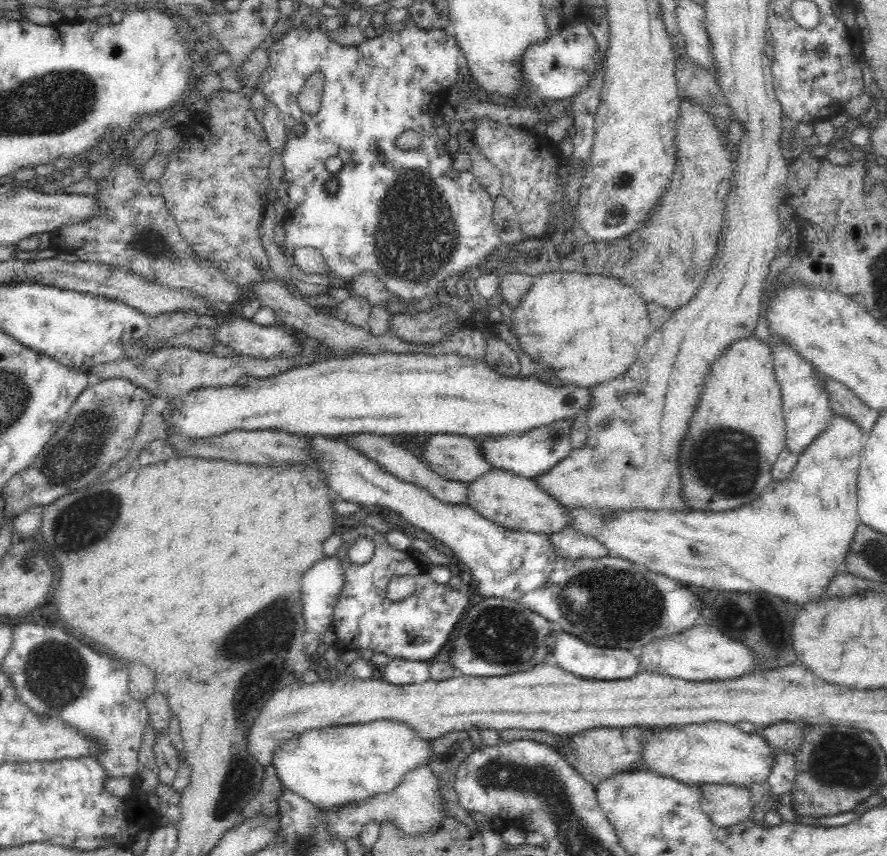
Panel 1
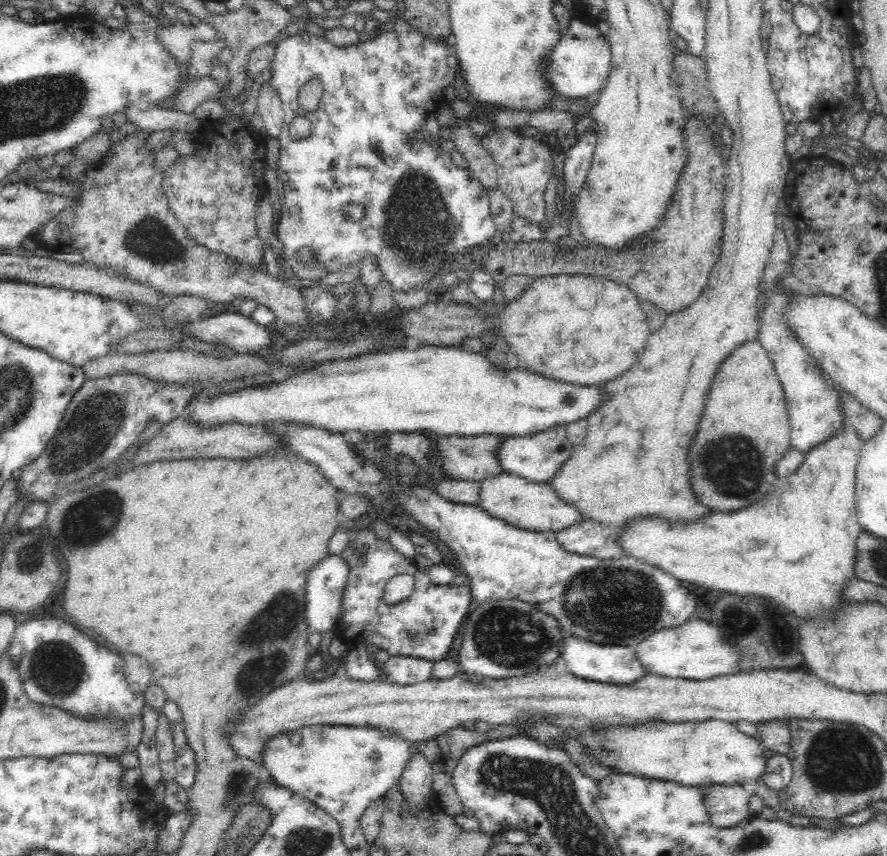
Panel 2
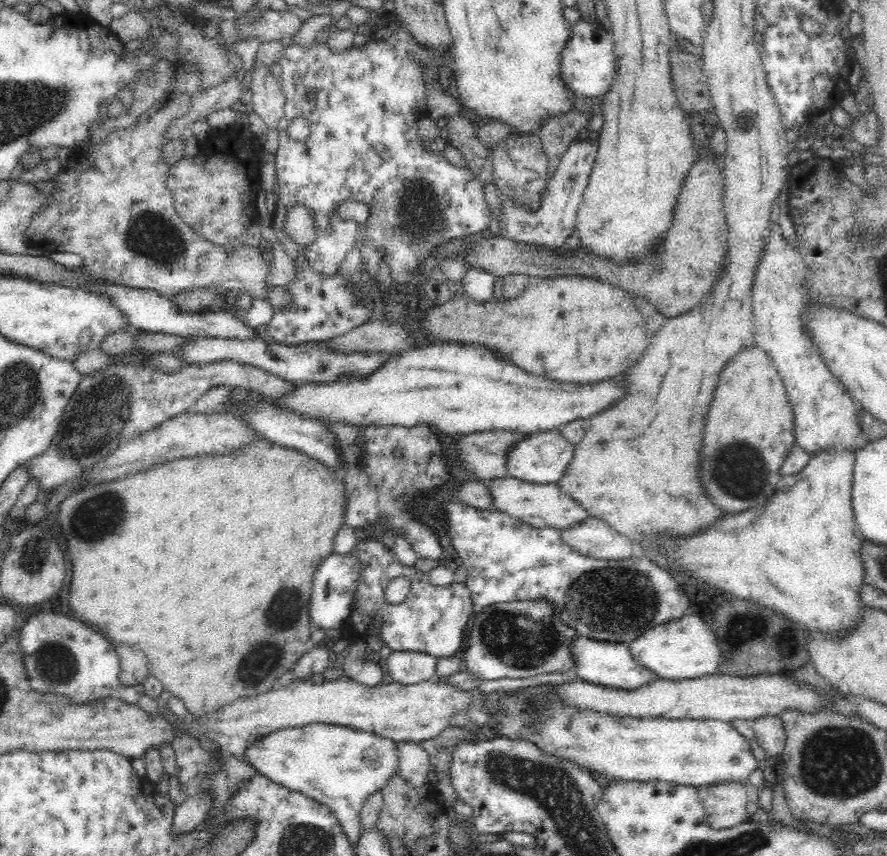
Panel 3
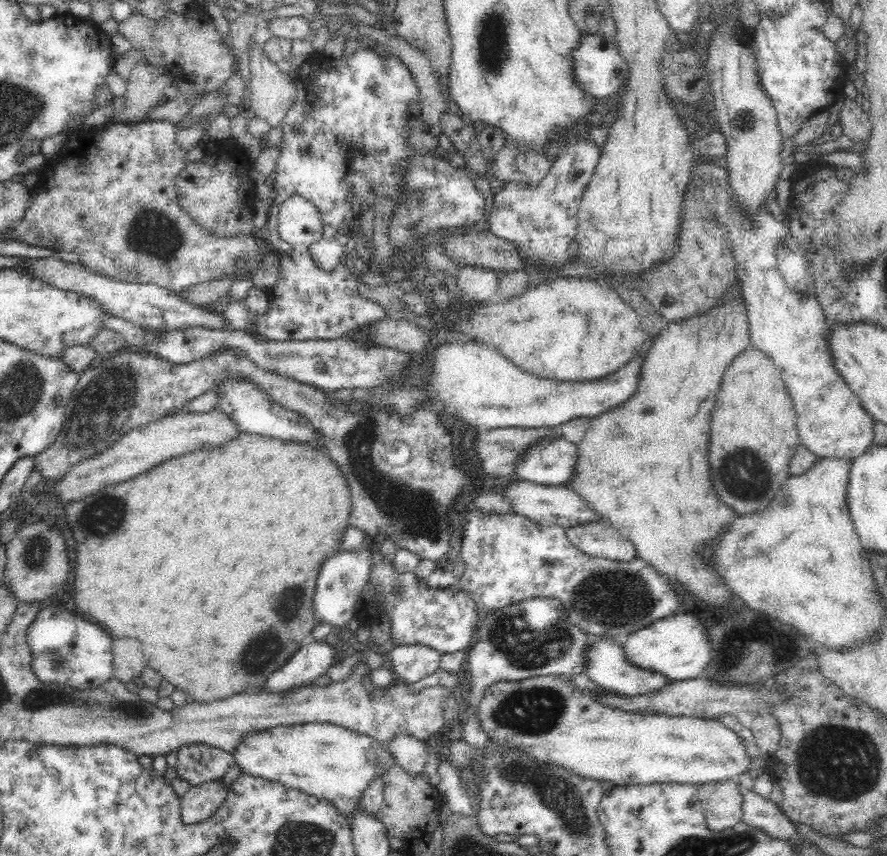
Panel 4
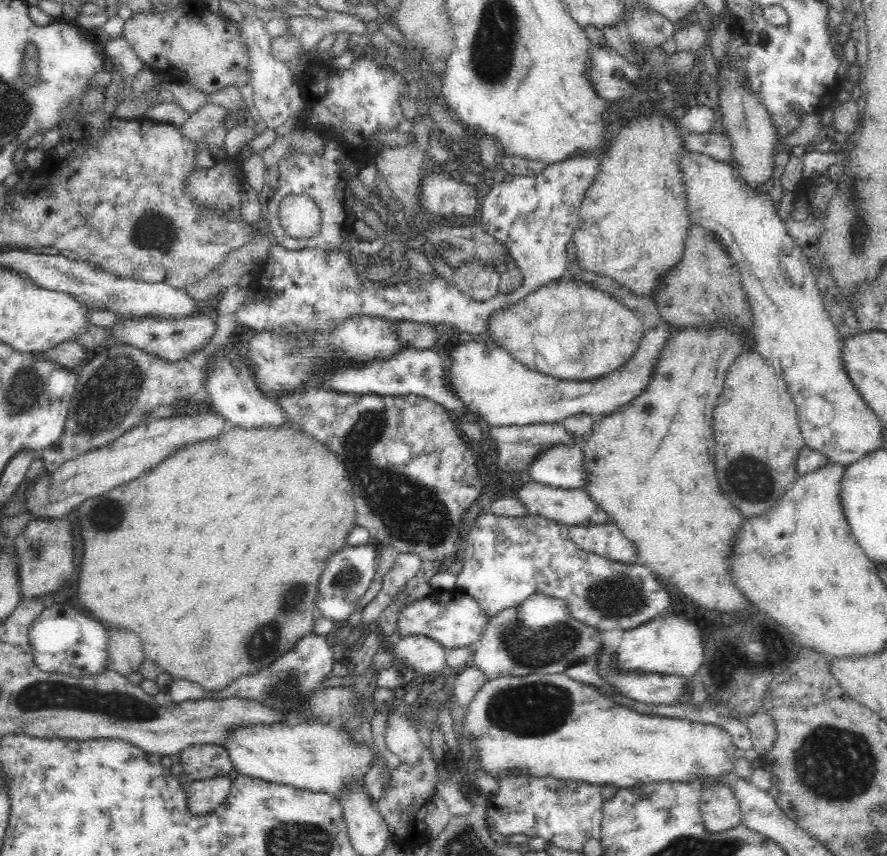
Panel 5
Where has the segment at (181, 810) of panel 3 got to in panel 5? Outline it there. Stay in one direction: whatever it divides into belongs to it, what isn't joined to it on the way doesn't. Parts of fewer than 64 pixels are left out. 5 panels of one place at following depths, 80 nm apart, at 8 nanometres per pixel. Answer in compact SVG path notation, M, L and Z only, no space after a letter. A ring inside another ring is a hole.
M226 777L193 782L187 789L186 811L197 817L210 814L229 796L232 781Z

